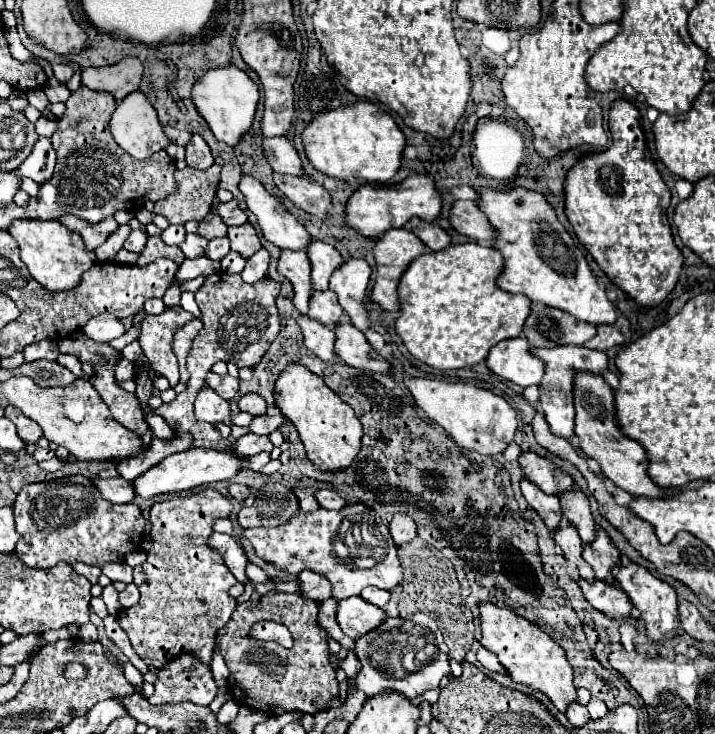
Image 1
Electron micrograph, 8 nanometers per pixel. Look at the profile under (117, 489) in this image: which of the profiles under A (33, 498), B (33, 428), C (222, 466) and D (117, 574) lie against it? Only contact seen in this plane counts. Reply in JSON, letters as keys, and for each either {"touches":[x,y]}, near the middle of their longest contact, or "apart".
{"A":{"touches":[103,497]},"B":"apart","C":{"touches":[132,489]},"D":"apart"}

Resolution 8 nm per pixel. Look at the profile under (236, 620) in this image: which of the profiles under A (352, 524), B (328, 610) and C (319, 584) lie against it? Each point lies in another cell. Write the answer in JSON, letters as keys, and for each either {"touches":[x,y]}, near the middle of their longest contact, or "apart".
{"A":"apart","B":{"touches":[317,621]},"C":{"touches":[307,599]}}

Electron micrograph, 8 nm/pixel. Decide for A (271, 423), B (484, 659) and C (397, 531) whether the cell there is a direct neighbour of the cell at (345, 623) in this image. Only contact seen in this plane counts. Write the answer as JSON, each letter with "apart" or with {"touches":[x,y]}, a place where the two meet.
{"A":"apart","B":"apart","C":"apart"}

